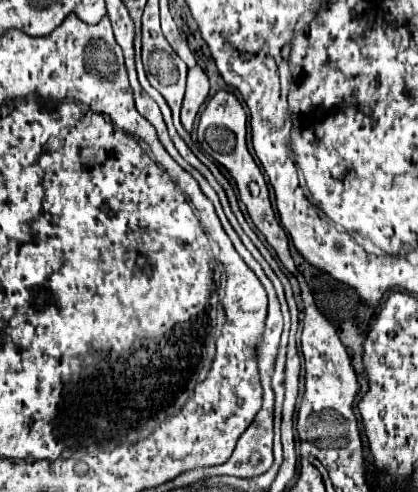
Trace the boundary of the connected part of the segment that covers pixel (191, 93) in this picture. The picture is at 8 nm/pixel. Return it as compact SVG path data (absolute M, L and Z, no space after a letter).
M196 65L194 69L188 69L188 83L186 83L186 95L182 103L182 125L186 131L192 131L196 113L204 99L208 97L208 77L206 73Z

